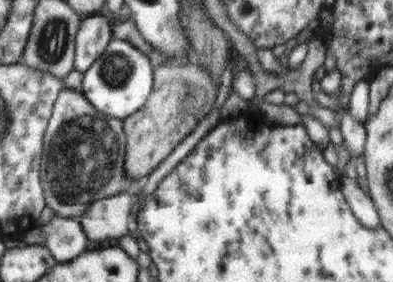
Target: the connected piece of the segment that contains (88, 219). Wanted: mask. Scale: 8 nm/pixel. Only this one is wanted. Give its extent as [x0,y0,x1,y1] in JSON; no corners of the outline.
[76,193,132,238]

